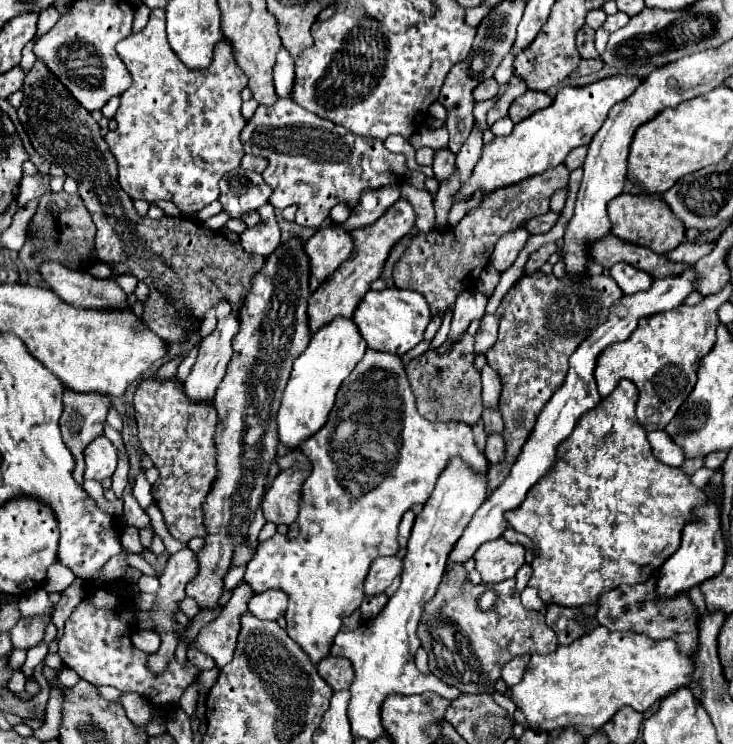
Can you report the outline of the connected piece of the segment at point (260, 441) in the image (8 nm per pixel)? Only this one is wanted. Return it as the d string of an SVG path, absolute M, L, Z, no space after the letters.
M288 240L282 248L276 248L264 264L264 270L256 274L252 280L252 288L242 304L240 310L240 332L234 338L234 356L228 364L226 376L220 382L216 390L216 410L220 418L220 426L216 428L216 448L218 448L218 476L216 482L206 498L204 504L204 518L208 528L206 546L198 552L198 564L200 570L194 580L186 584L186 596L194 598L200 608L214 608L218 606L218 598L224 592L222 588L222 576L230 570L232 550L236 542L240 542L248 534L248 526L254 518L254 510L260 502L260 496L264 492L268 466L276 458L276 410L280 408L282 390L288 382L288 374L292 372L294 360L306 350L310 342L310 330L308 330L308 298L310 298L310 286L308 286L308 258L304 258L304 248L298 240Z

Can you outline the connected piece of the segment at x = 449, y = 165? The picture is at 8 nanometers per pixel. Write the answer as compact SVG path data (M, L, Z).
M448 148L436 150L432 168L434 168L434 174L436 174L438 180L448 178L448 174L452 174L452 170L454 170L454 154Z

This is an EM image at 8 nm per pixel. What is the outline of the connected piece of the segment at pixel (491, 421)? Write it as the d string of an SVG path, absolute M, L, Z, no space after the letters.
M486 408L482 412L482 420L484 420L484 432L486 432L486 436L488 434L500 434L502 428L504 428L504 422L500 418L500 412L496 412L496 410L488 410Z

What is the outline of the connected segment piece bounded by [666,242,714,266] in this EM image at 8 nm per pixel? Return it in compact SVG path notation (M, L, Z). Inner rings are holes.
M682 242L680 246L676 246L674 250L670 250L666 256L672 262L684 262L694 266L698 262L698 258L702 258L702 254L708 254L708 250L714 244L694 244L694 242Z

